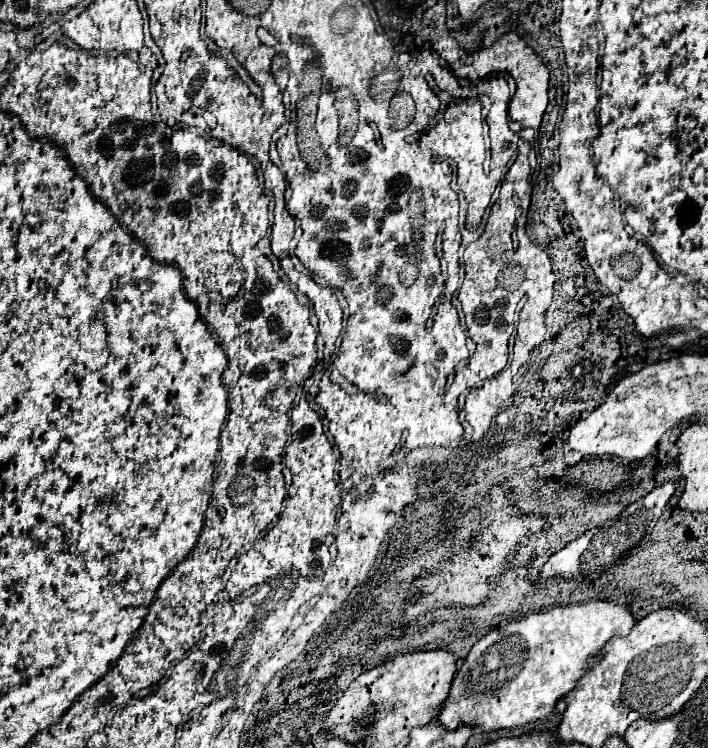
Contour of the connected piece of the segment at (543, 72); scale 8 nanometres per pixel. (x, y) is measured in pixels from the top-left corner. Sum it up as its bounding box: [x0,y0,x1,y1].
[503,46,549,130]

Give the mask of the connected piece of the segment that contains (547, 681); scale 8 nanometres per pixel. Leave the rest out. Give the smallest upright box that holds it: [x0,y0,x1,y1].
[437,600,635,732]

